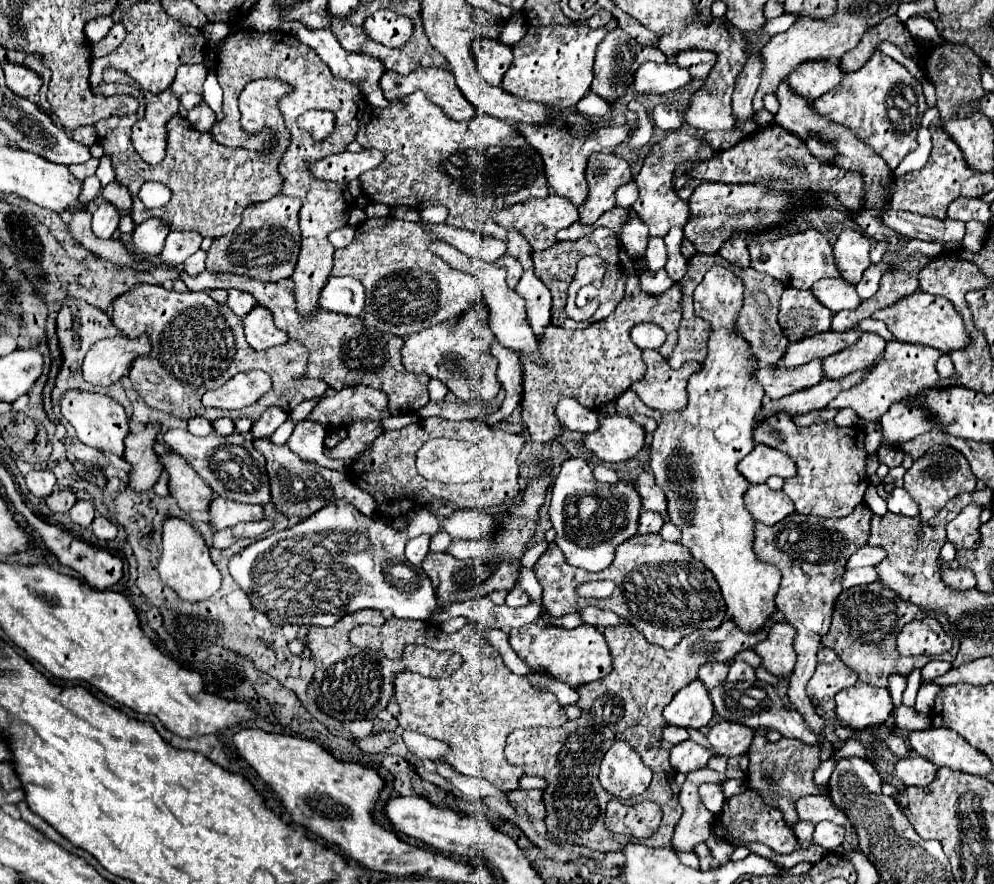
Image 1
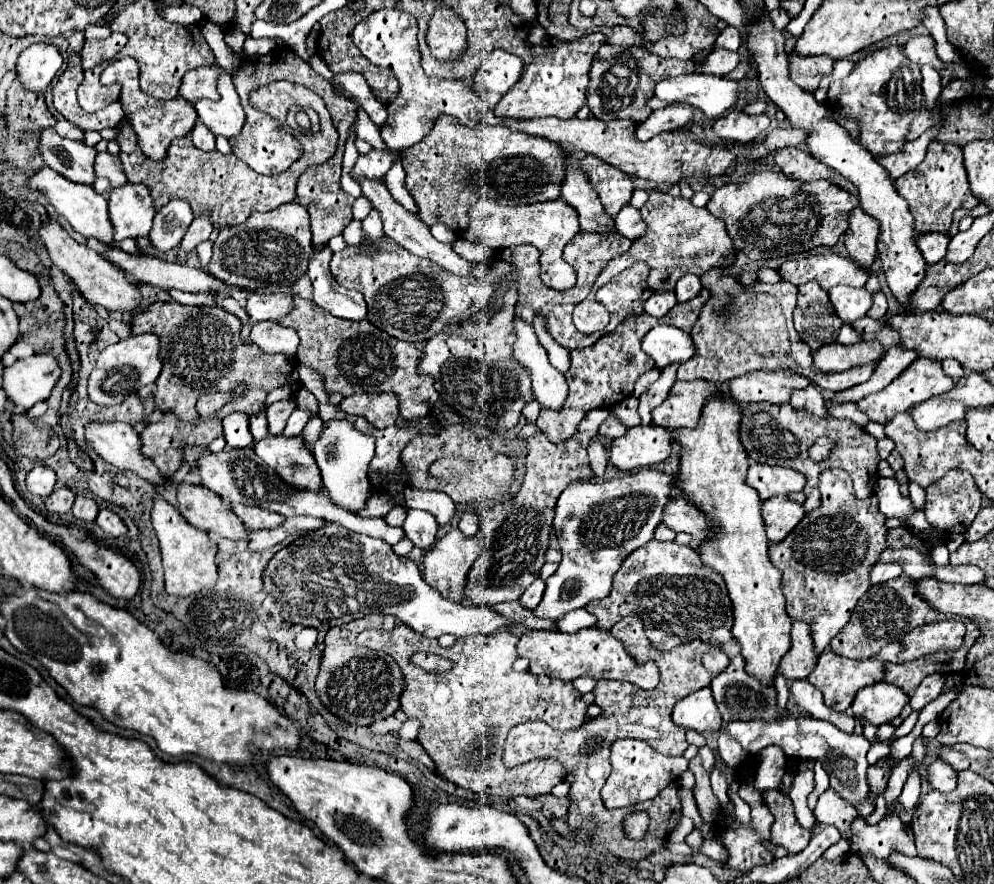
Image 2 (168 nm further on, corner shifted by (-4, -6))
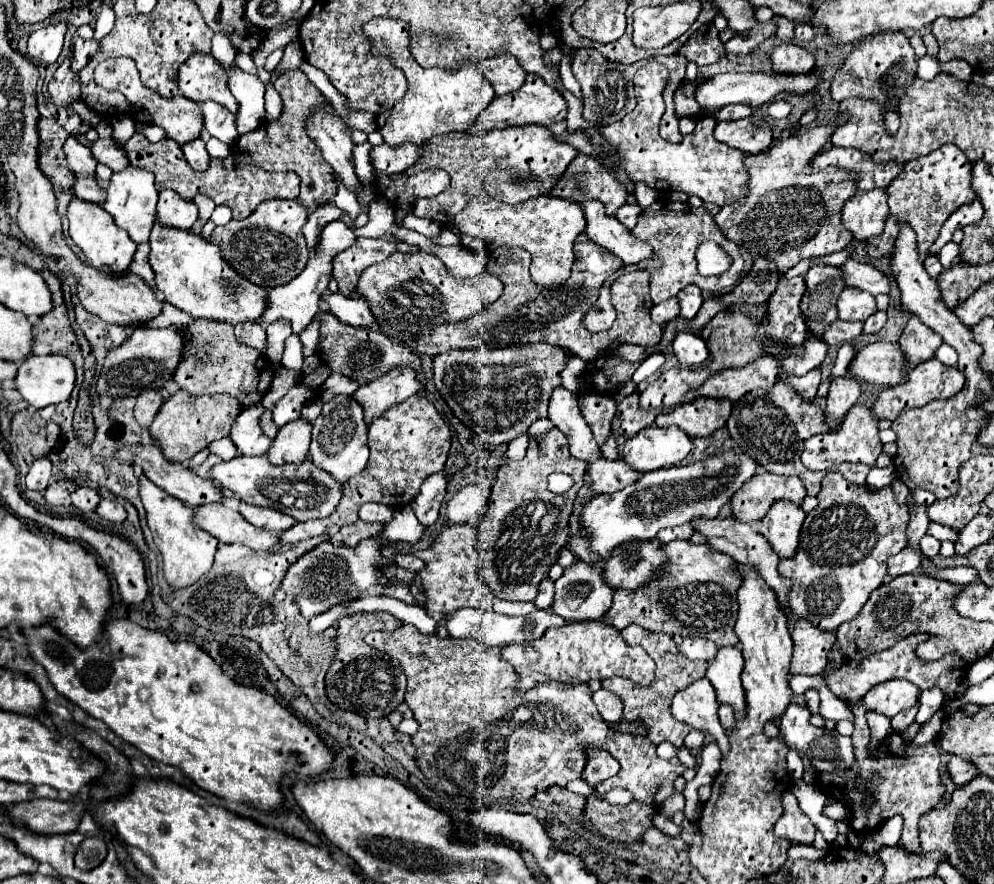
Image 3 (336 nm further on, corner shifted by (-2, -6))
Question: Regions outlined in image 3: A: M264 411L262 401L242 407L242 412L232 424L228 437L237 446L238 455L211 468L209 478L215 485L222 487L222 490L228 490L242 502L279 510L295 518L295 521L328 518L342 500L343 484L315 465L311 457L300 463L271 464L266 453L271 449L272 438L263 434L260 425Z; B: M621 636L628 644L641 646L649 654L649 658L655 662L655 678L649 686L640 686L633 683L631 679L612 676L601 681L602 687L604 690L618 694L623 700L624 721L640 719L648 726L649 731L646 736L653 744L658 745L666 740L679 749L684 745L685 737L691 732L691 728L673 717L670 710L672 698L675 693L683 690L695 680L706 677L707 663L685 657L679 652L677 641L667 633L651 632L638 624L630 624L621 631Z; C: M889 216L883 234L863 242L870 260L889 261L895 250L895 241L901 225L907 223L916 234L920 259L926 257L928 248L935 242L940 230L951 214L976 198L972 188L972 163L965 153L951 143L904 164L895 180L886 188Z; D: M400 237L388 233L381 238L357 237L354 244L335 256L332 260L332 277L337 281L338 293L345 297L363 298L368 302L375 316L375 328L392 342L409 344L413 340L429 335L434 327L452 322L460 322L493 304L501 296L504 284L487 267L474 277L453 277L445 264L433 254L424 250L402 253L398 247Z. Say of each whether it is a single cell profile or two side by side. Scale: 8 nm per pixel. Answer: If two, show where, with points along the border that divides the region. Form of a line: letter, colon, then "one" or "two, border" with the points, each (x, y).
A: two, border (238, 455), (252, 456), (265, 455)
B: one
C: one
D: two, border (398, 251), (381, 261), (369, 265), (360, 274), (357, 281), (357, 289), (363, 297)

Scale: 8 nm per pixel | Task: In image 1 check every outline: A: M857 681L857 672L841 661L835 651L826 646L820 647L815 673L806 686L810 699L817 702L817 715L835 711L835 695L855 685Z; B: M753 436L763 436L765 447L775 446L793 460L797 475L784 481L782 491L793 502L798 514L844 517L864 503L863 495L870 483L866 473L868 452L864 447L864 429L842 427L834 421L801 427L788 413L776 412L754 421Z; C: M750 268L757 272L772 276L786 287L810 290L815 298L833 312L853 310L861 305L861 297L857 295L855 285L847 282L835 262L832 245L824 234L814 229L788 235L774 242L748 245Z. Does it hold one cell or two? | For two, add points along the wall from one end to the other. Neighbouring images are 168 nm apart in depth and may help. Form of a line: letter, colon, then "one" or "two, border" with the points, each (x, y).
A: one
B: one
C: two, border (841, 277), (824, 277), (809, 288)

